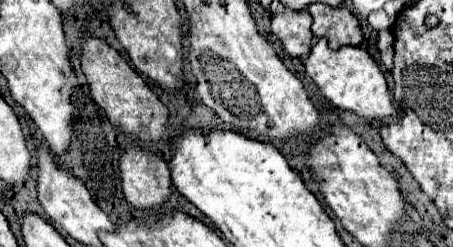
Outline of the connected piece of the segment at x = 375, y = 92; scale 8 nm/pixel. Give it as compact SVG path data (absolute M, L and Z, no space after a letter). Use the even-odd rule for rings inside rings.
M317 39L317 43L311 47L309 55L303 59L305 73L315 81L319 91L339 109L353 111L361 117L389 117L395 115L395 107L391 103L387 81L379 69L379 65L373 61L373 57L363 51L361 47L341 47L337 51L327 47L327 39Z

